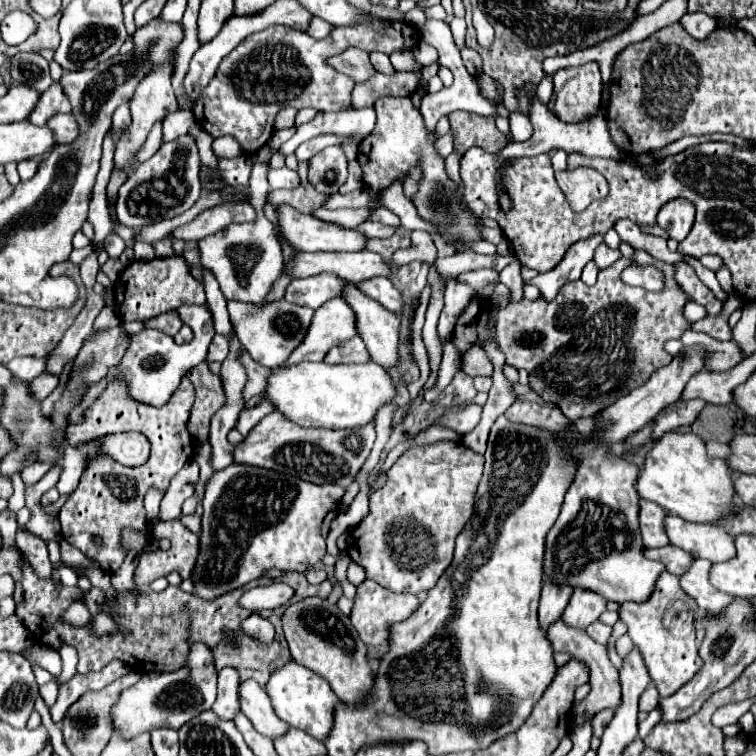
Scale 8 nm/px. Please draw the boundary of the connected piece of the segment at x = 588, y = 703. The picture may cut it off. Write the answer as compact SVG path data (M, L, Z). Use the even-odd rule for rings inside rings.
M556 621L554 625L550 625L548 629L548 639L552 643L552 649L554 653L568 653L572 659L580 659L586 667L588 667L588 673L590 673L590 693L588 697L582 701L573 705L572 711L575 716L575 725L581 726L585 721L592 719L596 715L596 711L602 711L606 707L612 707L616 709L620 705L620 683L618 683L618 669L610 663L608 659L608 651L604 645L592 641L586 631L578 631L578 629L572 629L568 625L560 621Z

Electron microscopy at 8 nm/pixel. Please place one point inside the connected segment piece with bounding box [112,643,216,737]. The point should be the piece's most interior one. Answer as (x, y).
(159, 699)

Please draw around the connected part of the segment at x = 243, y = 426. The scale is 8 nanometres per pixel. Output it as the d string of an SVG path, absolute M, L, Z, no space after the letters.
M260 401L258 405L254 405L254 407L250 407L250 409L240 411L236 429L238 429L242 435L246 435L246 433L248 433L264 415L268 415L270 411L274 411L272 405L270 405L270 403L264 403L264 401Z

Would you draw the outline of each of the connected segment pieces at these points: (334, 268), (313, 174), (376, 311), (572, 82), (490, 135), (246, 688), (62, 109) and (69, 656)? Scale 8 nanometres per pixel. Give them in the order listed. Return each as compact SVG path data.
M354 251L354 253L294 253L286 263L288 277L308 277L318 273L334 273L336 277L352 283L382 275L388 277L388 263L378 253Z
M326 147L308 163L308 181L320 193L334 193L346 181L346 157L340 147Z
M352 283L344 287L342 299L356 315L356 331L366 343L372 361L382 367L394 367L398 359L398 317L352 287Z
M586 63L580 67L566 67L554 73L554 95L548 109L566 123L574 119L564 117L594 117L600 111L602 99L602 79L596 63Z
M470 111L448 113L450 129L454 133L454 151L464 155L472 147L480 147L486 153L498 153L506 145L506 135L498 131L492 117L482 117Z
M246 679L238 687L238 695L240 695L240 711L252 721L256 731L260 731L270 739L276 739L278 735L286 733L288 725L274 713L262 685L258 685L252 679Z
M54 83L48 91L44 91L40 95L40 103L36 103L36 111L32 111L32 115L28 115L28 121L36 123L36 125L44 125L56 113L70 113L70 103L68 103L66 95L62 93L60 83Z
M64 645L58 653L60 653L60 657L62 657L62 667L64 667L64 671L60 673L60 679L62 679L62 681L68 681L68 679L76 673L76 663L78 663L76 649L70 647L70 645Z

